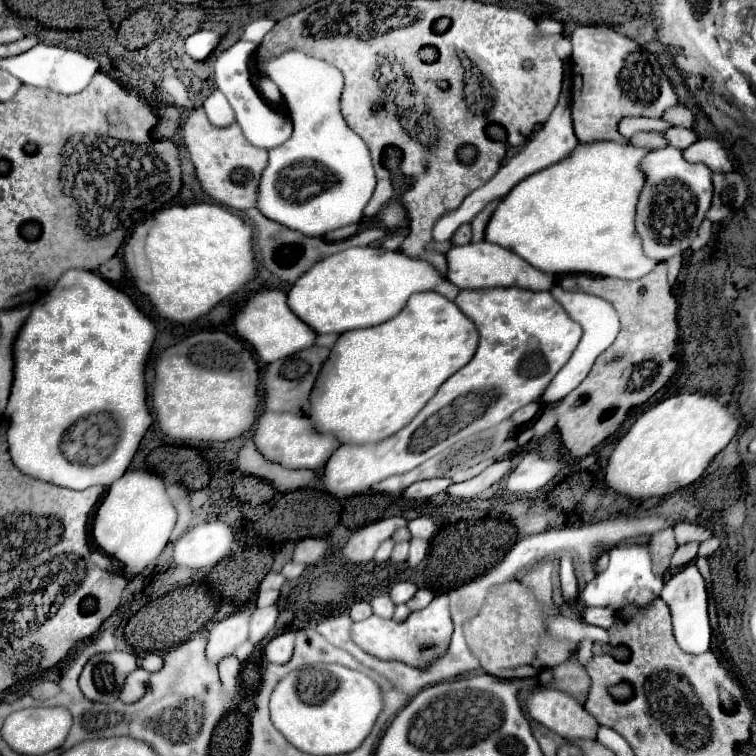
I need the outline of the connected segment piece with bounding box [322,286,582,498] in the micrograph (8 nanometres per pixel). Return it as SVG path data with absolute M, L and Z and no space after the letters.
M480 288L480 290L462 290L458 298L454 300L460 310L476 324L480 332L480 344L474 354L474 358L460 368L454 376L450 376L438 392L428 400L428 404L416 414L416 418L404 426L400 432L392 434L390 438L376 442L376 444L342 444L334 454L332 460L328 460L324 468L324 488L342 498L342 496L354 496L370 490L372 484L392 476L392 474L404 474L422 462L430 460L432 456L440 454L442 450L450 448L458 440L464 440L472 434L478 434L486 428L498 426L504 418L510 418L516 410L530 402L538 402L544 394L544 388L552 382L556 372L564 368L564 364L570 360L572 352L576 350L576 344L580 342L582 328L576 324L568 312L558 304L558 300L550 292L536 292L526 288Z

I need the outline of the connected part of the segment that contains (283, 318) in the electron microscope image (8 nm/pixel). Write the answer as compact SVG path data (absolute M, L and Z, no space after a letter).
M262 290L254 294L248 304L234 316L234 328L254 348L260 364L284 360L284 356L292 356L292 352L312 348L318 338L312 328L308 328L294 312L290 312L286 294L282 290Z

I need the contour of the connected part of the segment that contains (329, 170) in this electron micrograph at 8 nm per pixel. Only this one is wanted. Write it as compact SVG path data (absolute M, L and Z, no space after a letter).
M298 50L258 62L258 70L280 88L294 120L292 138L268 152L270 160L258 188L260 212L306 236L324 236L330 230L358 222L374 192L376 174L366 142L342 118L342 72Z

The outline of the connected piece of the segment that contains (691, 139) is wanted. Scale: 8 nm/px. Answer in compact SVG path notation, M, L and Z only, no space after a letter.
M668 128L666 130L666 138L668 138L668 142L672 144L672 146L676 146L676 148L680 148L680 150L684 150L684 148L688 148L690 144L694 144L696 140L698 140L698 134L692 130L692 128Z

